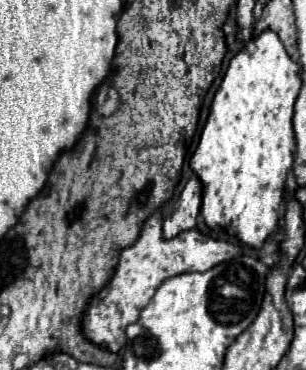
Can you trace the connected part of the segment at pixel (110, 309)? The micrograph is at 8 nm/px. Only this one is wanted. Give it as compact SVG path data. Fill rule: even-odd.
M151 214L141 230L139 240L121 250L119 264L109 280L109 284L91 298L85 314L83 314L83 334L87 340L91 340L97 346L107 348L109 352L119 352L125 346L125 328L133 322L137 322L141 310L149 304L155 290L167 280L177 274L185 272L205 272L221 262L227 262L239 254L239 248L235 244L229 244L225 240L215 240L199 230L187 230L181 232L177 238L163 240L161 238L161 216Z

